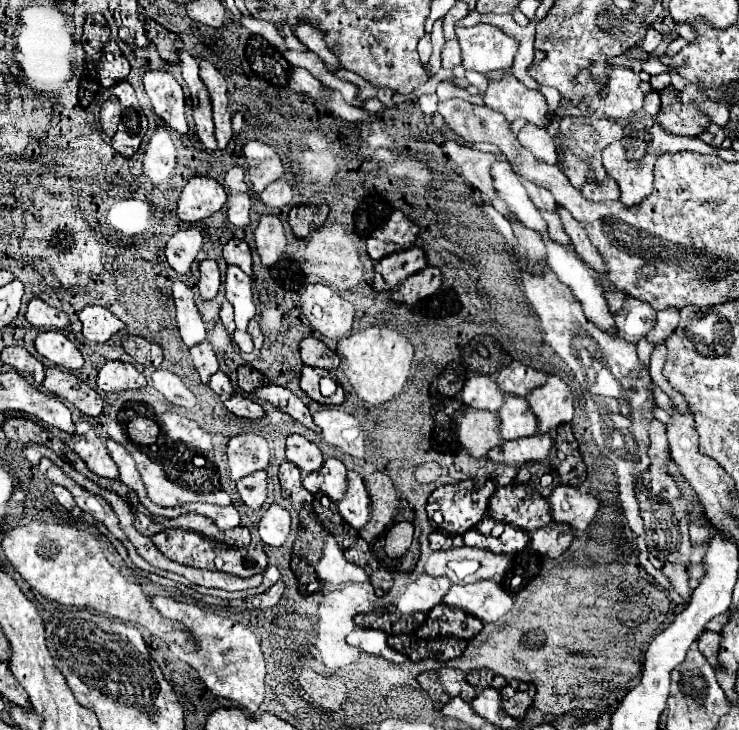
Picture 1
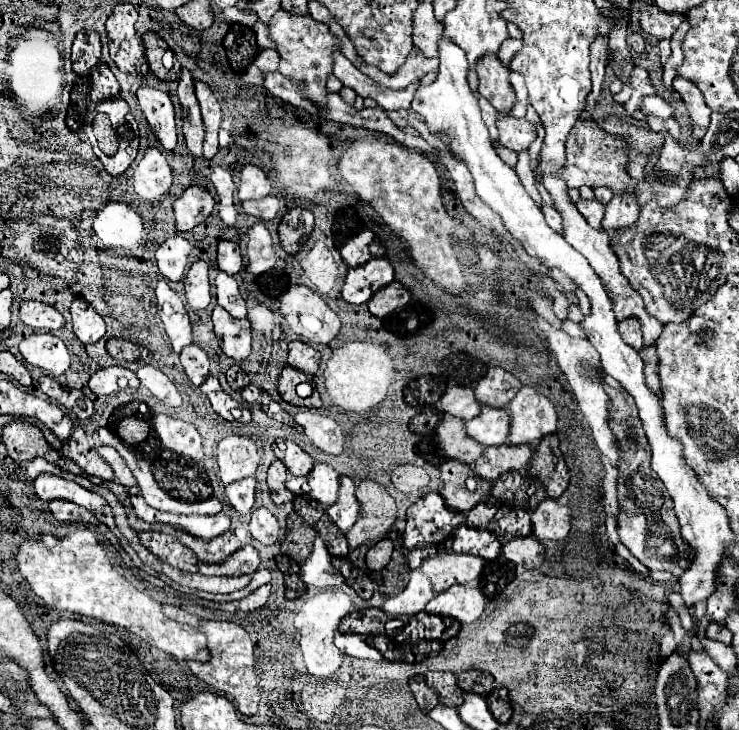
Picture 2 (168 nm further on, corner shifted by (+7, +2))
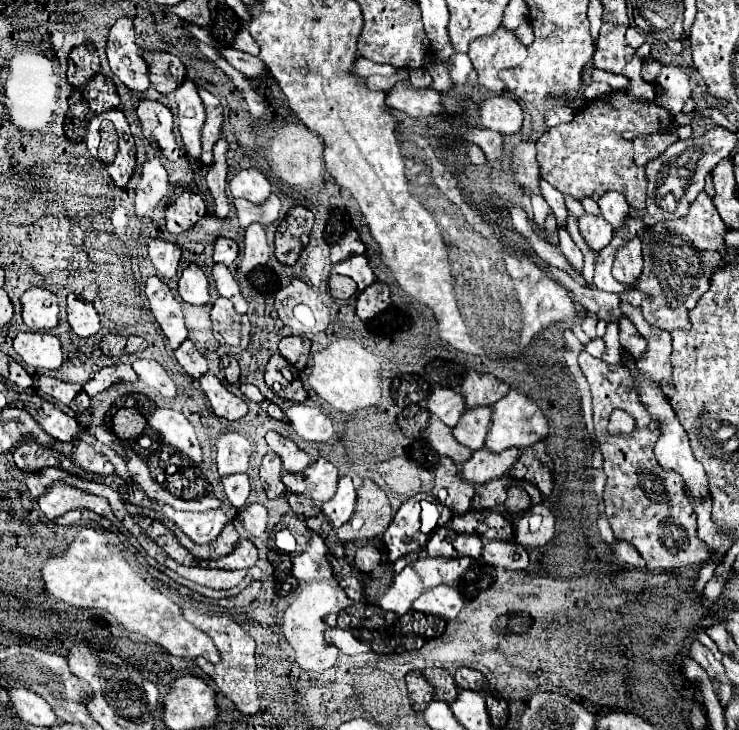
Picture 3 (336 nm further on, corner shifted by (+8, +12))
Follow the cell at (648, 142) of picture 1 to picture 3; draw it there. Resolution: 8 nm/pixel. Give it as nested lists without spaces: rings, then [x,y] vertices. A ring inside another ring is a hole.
[[[638,238],[630,240],[624,248],[616,252],[612,276],[626,288],[636,288],[642,272],[642,242]]]

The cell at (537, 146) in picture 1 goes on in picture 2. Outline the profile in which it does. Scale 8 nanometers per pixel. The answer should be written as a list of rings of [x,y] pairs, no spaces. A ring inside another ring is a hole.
[[[501,116],[497,120],[499,128],[499,142],[509,150],[527,150],[529,144],[537,138],[535,126],[525,118],[513,118],[513,116]]]

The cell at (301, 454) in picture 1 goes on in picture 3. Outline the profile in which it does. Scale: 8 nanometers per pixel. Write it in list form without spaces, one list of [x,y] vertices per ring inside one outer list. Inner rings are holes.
[[[268,432],[266,442],[280,456],[286,472],[292,472],[292,474],[302,472],[310,464],[310,456],[304,450],[300,450],[292,440],[280,436],[278,432]]]

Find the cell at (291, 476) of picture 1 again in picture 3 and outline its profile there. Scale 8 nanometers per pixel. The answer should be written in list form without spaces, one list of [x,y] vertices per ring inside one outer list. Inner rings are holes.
[[[268,452],[260,464],[260,482],[264,486],[264,492],[268,498],[276,498],[280,496],[284,490],[282,484],[282,464],[280,458],[274,452]]]

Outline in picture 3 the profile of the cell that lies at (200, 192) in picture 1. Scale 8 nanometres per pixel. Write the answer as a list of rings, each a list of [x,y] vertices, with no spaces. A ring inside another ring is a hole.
[[[184,192],[166,210],[166,230],[172,236],[178,236],[190,230],[204,214],[206,214],[204,200],[194,192]]]

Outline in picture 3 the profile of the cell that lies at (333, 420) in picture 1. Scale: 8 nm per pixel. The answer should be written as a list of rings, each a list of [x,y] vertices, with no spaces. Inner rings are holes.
[[[292,404],[284,414],[292,430],[308,442],[326,442],[334,434],[332,420],[316,406]]]

